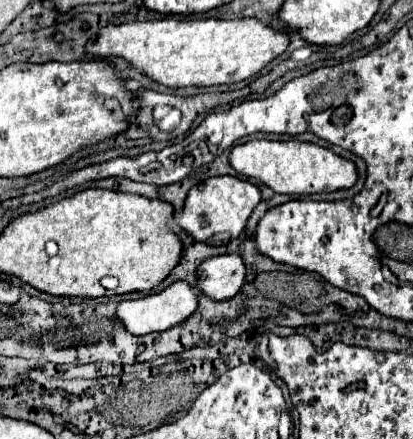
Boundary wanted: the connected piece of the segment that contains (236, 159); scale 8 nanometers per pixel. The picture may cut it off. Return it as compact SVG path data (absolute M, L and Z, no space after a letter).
M247 141L233 147L229 163L237 173L261 181L275 193L287 195L313 195L323 191L349 189L357 181L357 171L351 161L335 155L327 147L301 141Z

